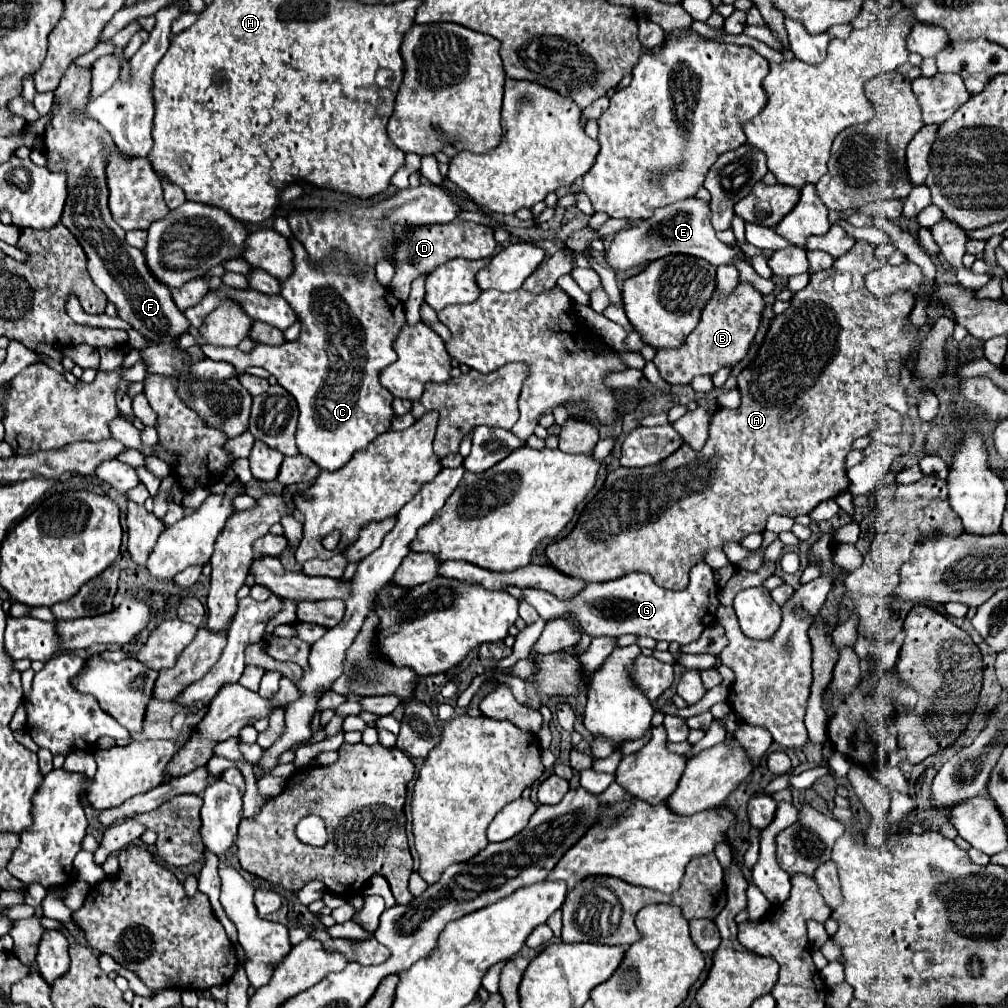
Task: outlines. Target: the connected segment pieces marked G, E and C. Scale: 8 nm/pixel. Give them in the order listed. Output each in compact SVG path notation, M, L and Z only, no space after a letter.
M698 563L692 567L690 585L684 591L668 591L658 587L650 575L646 573L628 573L620 579L608 583L586 585L582 593L572 599L556 599L548 591L540 589L524 589L524 601L540 613L540 617L548 623L552 619L566 619L574 627L580 627L584 635L590 637L620 637L620 635L648 635L652 639L676 641L680 645L688 645L700 639L702 631L714 623L716 619L716 583L714 571L706 563Z
M696 197L684 199L680 203L672 203L672 205L664 207L664 209L660 209L660 211L654 211L654 215L650 219L642 221L640 225L618 231L614 235L610 247L606 249L604 259L614 271L626 271L630 267L662 259L666 255L690 255L690 257L704 259L710 265L724 265L724 263L736 261L738 271L740 271L740 279L752 283L764 297L768 297L776 287L774 281L772 279L762 279L760 275L756 275L756 271L752 269L752 265L748 261L742 261L742 259L736 257L738 251L734 251L732 247L718 241L716 231L712 229L710 217L712 217L710 205L696 199Z
M290 239L290 247L294 251L294 273L282 283L280 295L290 303L302 325L298 339L276 347L256 345L250 353L242 353L238 347L212 347L210 343L200 343L200 349L208 359L228 361L240 373L254 365L264 367L270 375L274 375L278 385L282 385L298 403L300 419L296 441L300 453L310 457L320 469L336 471L344 467L358 449L364 449L378 435L386 433L396 417L392 409L394 397L380 385L378 373L396 359L392 343L406 321L404 305L392 295L390 289L378 283L374 268L352 266L341 251L335 249L330 259L324 260L320 266L312 262L300 241Z

